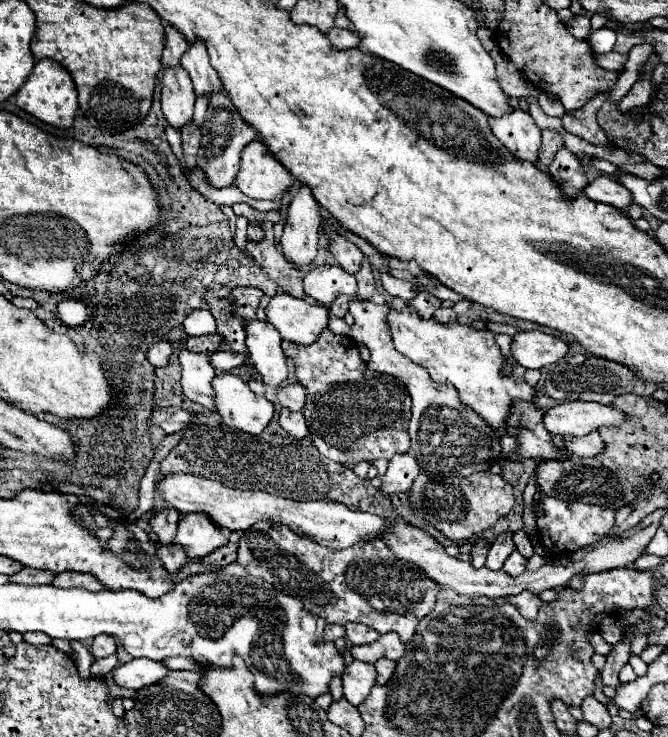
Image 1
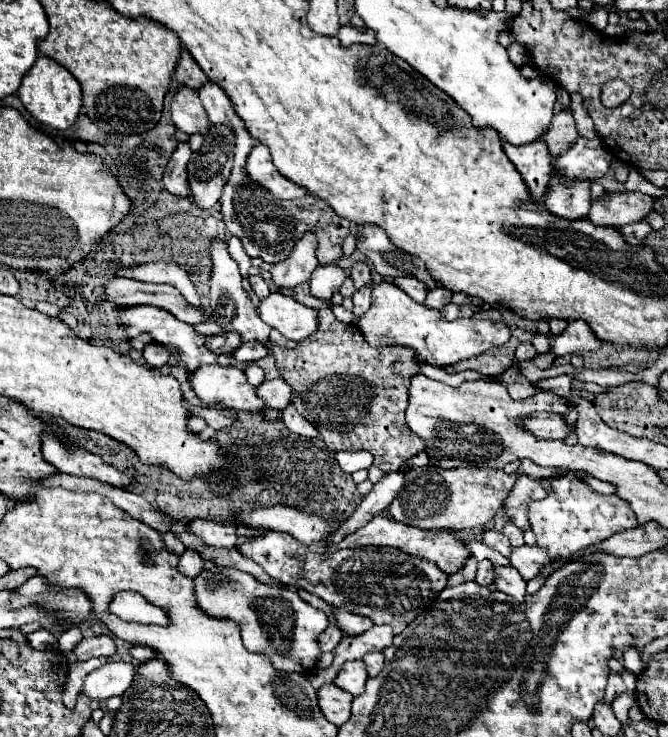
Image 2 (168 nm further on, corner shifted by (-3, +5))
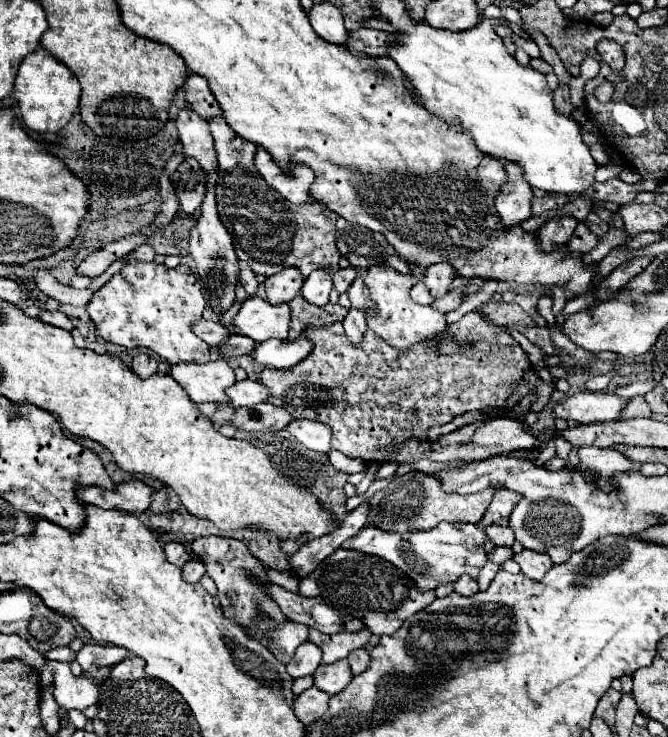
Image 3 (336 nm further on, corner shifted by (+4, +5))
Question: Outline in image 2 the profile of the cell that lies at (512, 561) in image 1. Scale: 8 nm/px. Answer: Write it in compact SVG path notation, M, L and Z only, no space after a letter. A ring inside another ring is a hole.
M521 546L521 548L511 550L509 562L523 576L523 580L531 580L539 574L539 570L545 564L551 562L551 558L539 546Z

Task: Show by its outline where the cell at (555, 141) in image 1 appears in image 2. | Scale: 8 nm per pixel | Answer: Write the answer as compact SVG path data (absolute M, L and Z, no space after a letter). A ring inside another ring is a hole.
M561 110L559 114L555 114L551 120L551 128L547 128L545 132L545 142L549 146L551 158L559 156L559 152L565 152L571 144L575 144L577 138L579 138L579 132L575 128L575 120L571 112Z

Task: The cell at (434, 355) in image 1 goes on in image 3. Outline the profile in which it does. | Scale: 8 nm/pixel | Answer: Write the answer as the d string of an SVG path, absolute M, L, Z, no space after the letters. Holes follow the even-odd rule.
M374 264L366 268L366 276L364 282L370 290L370 298L378 304L378 314L374 318L368 320L368 328L374 330L382 340L386 340L390 346L394 346L396 350L408 350L412 344L418 342L426 342L428 338L440 338L438 340L438 350L440 352L458 352L460 346L452 340L452 338L442 338L440 334L444 334L446 330L446 320L442 312L432 310L430 306L422 306L412 302L412 298L408 296L408 288L414 284L416 276L414 272L410 274L400 274L396 272L392 266L388 264Z

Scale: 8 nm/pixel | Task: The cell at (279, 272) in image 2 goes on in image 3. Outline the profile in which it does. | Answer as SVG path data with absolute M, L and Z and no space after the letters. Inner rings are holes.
M284 268L284 272L266 278L264 286L266 286L268 302L272 306L278 306L278 304L290 302L292 298L296 298L300 294L302 276L300 276L298 268Z

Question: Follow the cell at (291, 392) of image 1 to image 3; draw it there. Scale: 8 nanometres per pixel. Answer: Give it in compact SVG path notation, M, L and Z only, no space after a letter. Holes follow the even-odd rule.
M244 380L236 382L232 388L228 388L228 398L232 408L244 408L254 406L268 400L268 388L258 384L256 380Z

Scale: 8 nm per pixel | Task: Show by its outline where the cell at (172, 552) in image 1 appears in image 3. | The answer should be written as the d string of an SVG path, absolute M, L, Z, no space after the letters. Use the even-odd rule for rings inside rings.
M190 560L188 564L184 564L184 568L182 568L182 574L184 574L184 580L186 582L200 582L200 578L206 574L206 568L204 568L204 564L202 562L198 562L198 560Z

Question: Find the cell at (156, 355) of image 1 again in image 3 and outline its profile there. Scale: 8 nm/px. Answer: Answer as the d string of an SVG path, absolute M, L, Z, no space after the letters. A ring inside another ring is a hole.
M140 352L140 354L134 356L130 368L132 368L132 372L134 372L136 376L140 376L140 378L148 378L148 376L156 374L156 370L158 370L158 360L156 360L152 354Z

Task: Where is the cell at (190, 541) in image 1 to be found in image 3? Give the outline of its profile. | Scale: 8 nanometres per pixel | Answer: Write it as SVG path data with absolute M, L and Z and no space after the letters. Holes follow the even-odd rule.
M206 536L206 538L194 540L190 550L192 554L198 554L196 558L200 558L202 564L206 566L208 576L216 585L220 608L224 610L224 616L228 620L236 622L240 628L248 628L248 624L252 624L252 620L256 620L260 612L264 612L264 616L268 616L270 620L288 620L280 612L280 606L276 606L276 602L268 598L266 584L270 582L270 578L264 572L264 564L248 552L244 542L218 538L218 536Z

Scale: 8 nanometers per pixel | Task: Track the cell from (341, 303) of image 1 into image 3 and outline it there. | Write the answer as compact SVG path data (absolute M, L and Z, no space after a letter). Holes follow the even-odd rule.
M344 268L344 270L338 270L332 278L334 278L334 288L338 290L338 292L346 292L348 288L350 288L350 284L354 282L354 278L356 278L356 268Z

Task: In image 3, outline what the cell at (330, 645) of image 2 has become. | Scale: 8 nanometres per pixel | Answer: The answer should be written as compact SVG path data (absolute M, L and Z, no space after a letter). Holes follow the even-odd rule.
M304 642L300 644L300 648L296 650L294 658L288 662L286 670L292 678L300 678L300 676L310 676L314 674L314 670L320 666L322 660L322 652L316 644L312 642Z

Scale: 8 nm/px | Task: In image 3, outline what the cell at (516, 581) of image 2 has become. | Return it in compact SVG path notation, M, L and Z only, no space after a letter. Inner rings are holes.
M440 522L430 530L414 530L406 534L380 532L380 528L368 526L364 528L364 532L362 532L362 540L358 540L362 544L362 548L358 550L364 554L372 550L372 556L388 560L390 564L406 572L416 582L416 588L420 590L436 590L442 584L456 582L462 574L476 578L480 568L488 560L488 554L484 552L486 532L480 530L476 524L466 524L462 528L456 528L454 524Z

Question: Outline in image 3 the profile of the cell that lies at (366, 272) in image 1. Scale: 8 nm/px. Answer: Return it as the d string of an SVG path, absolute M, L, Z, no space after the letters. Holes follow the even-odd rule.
M350 308L348 316L346 316L346 320L344 320L342 324L344 324L344 330L346 330L348 340L350 340L352 344L360 344L362 338L364 338L364 332L368 330L364 312L360 312L360 310L356 310L356 308Z

